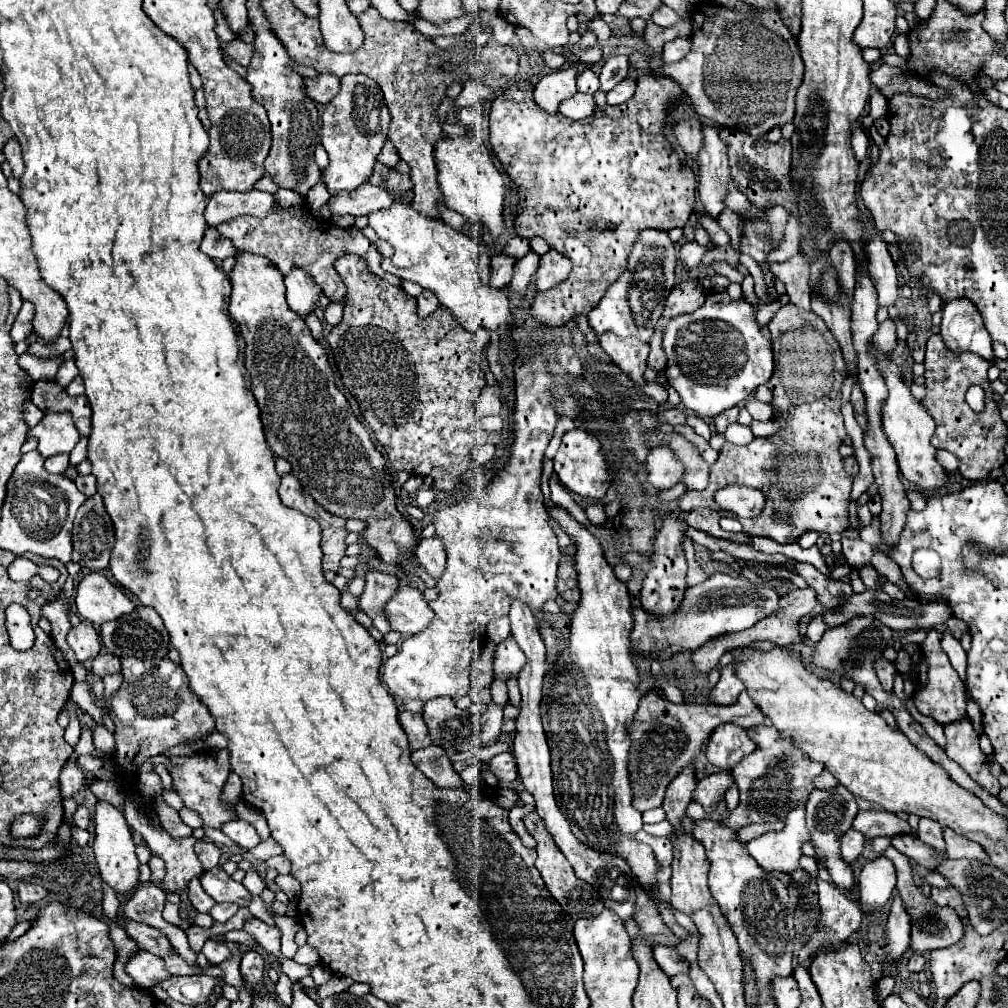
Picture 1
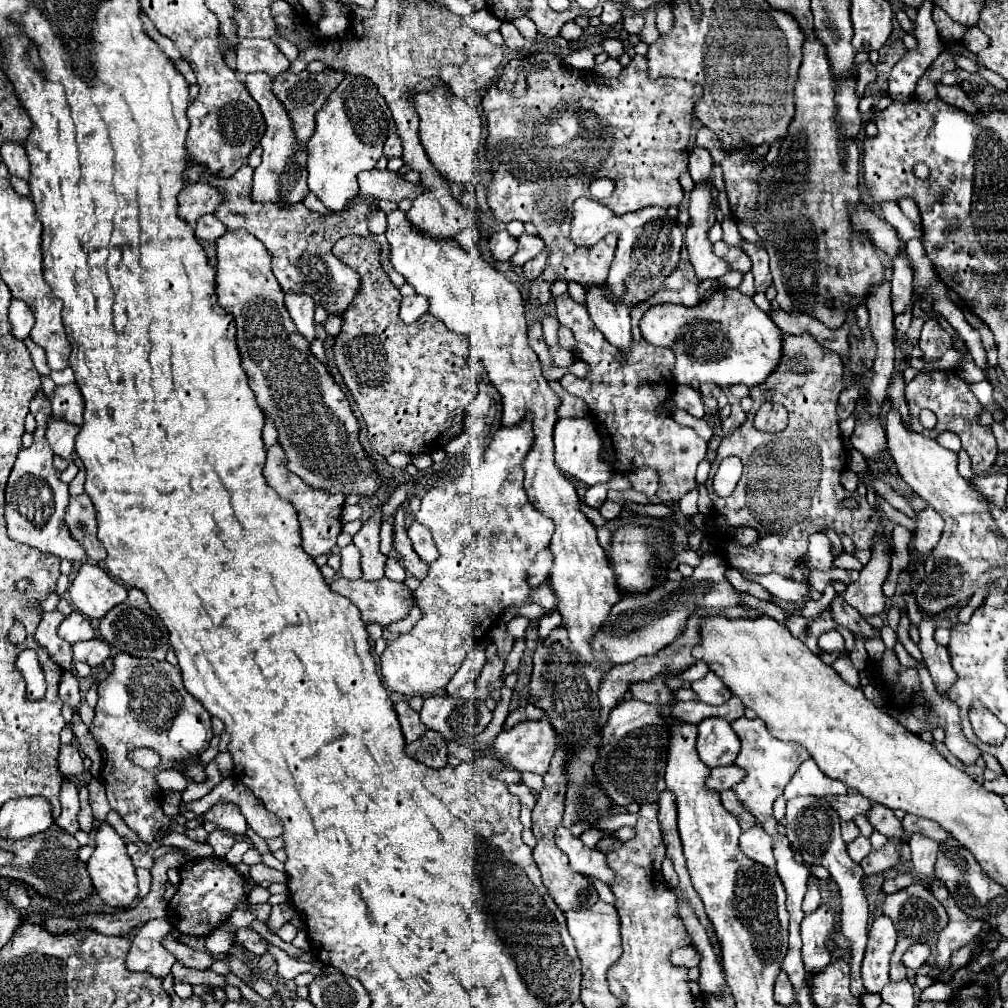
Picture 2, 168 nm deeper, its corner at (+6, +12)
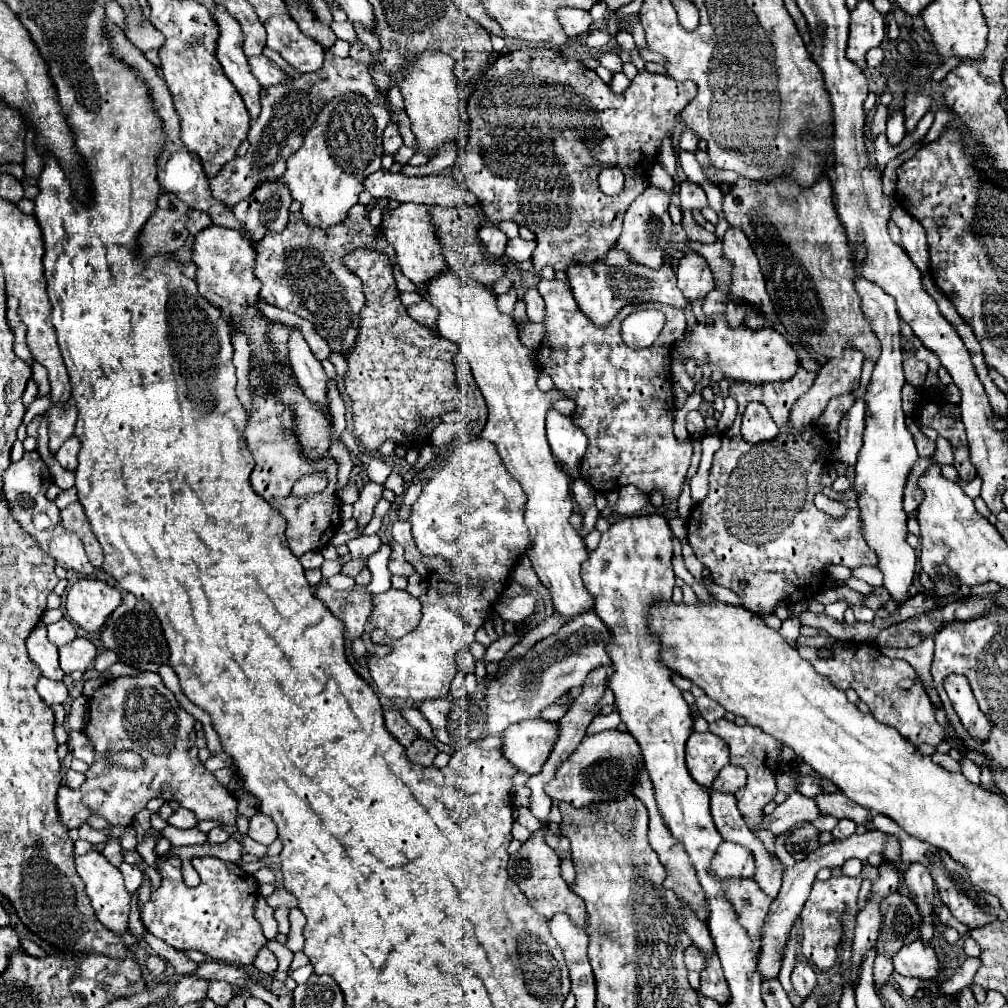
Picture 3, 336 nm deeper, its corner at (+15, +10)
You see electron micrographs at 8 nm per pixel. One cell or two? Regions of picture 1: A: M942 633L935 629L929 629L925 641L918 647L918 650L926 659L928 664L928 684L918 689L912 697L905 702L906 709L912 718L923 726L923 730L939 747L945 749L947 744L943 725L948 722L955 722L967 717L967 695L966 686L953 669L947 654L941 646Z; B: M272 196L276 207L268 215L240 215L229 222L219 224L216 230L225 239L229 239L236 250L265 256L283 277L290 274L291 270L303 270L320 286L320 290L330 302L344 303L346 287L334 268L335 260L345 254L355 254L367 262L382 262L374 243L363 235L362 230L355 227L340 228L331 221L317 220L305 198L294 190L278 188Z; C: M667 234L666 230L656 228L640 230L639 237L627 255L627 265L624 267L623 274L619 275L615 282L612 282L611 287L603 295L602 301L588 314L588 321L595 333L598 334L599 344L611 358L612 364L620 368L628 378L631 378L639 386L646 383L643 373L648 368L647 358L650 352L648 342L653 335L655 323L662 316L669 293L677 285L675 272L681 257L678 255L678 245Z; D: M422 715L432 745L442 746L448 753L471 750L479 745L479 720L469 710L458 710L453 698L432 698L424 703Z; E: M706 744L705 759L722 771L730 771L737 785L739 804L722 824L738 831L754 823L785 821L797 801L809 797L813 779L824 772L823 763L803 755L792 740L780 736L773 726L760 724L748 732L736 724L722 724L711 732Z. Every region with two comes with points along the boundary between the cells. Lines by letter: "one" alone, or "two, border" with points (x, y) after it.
A: two, border (912, 697), (913, 704), (921, 713), (929, 715), (942, 725)
B: one
C: two, border (598, 335), (608, 331), (618, 336), (636, 336), (647, 342)
D: one
E: two, border (750, 732), (749, 738), (755, 745), (753, 751), (748, 753), (730, 771)

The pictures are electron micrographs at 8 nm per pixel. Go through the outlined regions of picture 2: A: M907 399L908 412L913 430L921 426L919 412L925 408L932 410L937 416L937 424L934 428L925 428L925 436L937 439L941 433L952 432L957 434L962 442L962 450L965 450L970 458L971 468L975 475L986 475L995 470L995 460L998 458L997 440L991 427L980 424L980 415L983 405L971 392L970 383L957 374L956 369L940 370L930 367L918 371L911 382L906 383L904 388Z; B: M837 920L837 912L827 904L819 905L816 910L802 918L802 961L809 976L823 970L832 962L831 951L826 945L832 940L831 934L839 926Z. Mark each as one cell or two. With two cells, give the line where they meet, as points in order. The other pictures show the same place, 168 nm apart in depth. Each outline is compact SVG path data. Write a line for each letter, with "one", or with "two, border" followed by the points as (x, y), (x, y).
A: one
B: one

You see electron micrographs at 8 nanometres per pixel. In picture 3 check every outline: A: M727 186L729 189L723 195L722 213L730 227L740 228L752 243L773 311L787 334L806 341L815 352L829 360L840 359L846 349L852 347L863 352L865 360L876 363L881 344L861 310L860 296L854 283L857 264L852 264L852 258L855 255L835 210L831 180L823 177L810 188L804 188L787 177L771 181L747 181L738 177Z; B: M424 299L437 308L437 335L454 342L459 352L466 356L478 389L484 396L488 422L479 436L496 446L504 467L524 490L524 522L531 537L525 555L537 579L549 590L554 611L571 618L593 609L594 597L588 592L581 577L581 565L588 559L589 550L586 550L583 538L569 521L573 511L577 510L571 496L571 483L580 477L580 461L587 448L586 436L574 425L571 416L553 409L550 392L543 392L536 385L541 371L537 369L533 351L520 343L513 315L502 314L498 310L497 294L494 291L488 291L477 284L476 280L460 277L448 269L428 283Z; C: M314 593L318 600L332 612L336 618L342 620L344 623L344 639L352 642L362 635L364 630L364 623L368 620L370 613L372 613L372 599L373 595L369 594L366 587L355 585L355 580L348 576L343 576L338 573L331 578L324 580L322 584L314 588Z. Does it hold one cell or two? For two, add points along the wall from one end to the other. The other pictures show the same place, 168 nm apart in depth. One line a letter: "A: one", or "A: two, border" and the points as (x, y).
A: one
B: two, border (552, 409), (545, 414), (544, 418), (546, 438), (556, 462), (573, 478)
C: two, border (324, 582), (332, 587), (343, 589), (348, 589), (355, 585)

